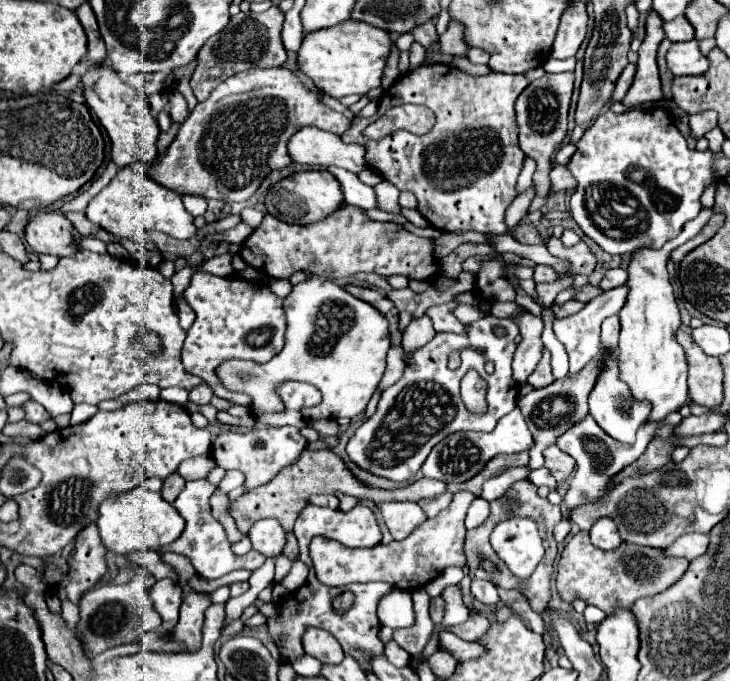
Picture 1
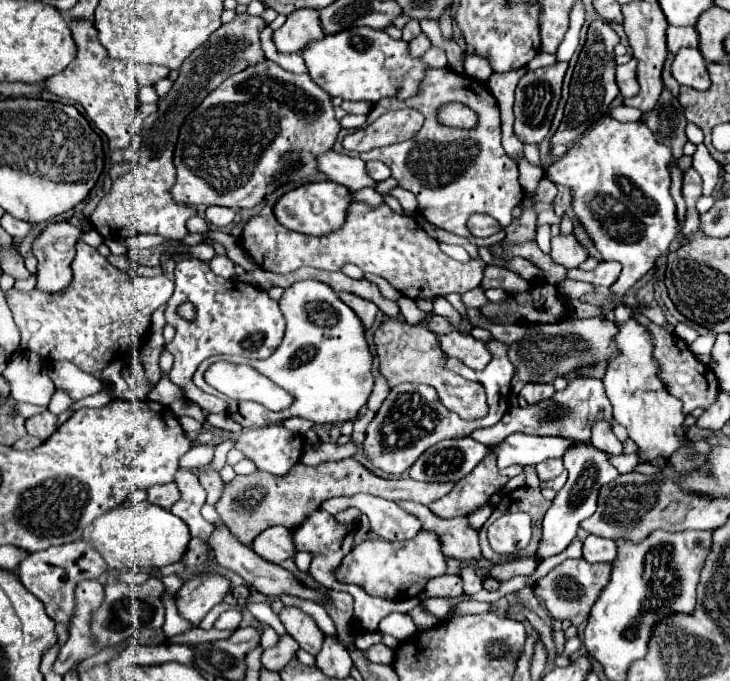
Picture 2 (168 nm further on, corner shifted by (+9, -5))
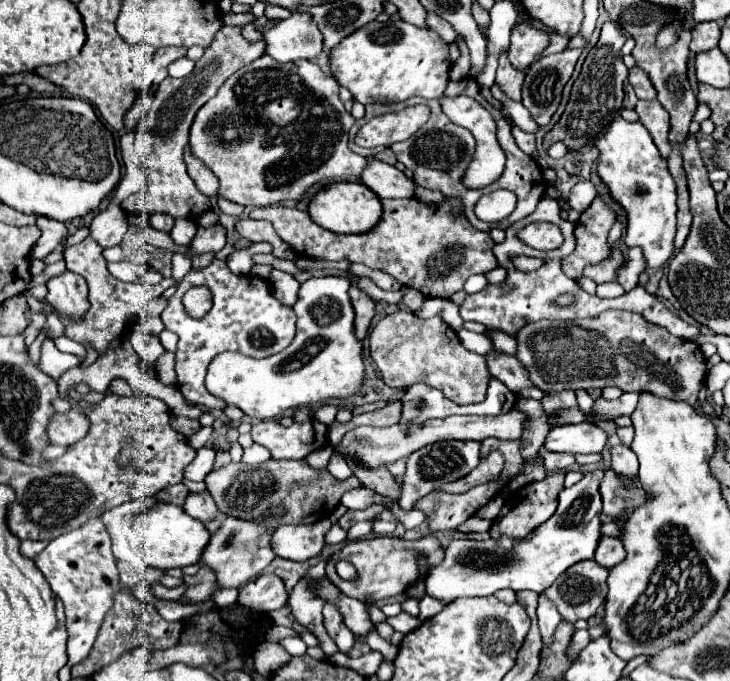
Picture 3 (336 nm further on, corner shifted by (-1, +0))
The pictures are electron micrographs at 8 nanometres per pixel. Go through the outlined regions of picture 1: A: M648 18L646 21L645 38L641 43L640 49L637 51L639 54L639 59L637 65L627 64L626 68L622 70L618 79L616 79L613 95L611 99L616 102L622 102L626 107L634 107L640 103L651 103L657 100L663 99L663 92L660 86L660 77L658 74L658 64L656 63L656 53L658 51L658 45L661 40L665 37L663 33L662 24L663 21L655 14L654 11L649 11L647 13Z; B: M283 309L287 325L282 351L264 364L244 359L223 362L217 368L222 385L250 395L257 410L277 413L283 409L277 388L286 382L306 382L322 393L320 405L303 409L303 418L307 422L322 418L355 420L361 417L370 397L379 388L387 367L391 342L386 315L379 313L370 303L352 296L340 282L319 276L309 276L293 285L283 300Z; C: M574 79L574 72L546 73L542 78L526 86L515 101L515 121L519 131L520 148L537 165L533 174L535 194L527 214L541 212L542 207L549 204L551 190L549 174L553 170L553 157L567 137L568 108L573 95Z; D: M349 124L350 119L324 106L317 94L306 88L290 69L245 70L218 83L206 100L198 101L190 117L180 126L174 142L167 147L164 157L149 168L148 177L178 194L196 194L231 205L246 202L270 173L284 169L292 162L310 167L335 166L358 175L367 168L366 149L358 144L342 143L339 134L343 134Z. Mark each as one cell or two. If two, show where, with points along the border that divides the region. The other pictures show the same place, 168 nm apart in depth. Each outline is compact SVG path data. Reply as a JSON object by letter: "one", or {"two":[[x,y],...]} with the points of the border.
{"A":{"two":[[637,65],[631,83],[621,101]]},"B":"one","C":"one","D":{"two":[[338,135],[310,124],[301,125],[286,143],[286,152],[293,161]]}}

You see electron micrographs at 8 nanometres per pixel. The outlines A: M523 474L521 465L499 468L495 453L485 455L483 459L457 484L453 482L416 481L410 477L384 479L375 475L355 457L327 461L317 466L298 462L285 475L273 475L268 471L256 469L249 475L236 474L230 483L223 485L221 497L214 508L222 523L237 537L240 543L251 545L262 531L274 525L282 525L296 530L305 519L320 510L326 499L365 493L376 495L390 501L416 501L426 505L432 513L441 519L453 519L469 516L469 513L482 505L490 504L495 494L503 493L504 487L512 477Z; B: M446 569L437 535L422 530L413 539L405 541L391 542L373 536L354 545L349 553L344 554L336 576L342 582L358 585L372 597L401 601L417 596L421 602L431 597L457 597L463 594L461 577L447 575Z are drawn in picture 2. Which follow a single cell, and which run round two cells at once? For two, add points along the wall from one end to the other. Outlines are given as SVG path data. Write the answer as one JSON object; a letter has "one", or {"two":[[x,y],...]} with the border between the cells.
{"A":{"two":[[454,484],[446,494],[426,505]]},"B":{"two":[[445,573],[431,578],[418,595]]}}

